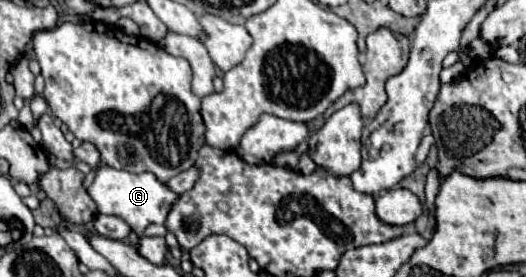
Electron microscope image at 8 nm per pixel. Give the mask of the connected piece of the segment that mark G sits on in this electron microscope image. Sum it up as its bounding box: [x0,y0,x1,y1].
[88,168,178,234]

